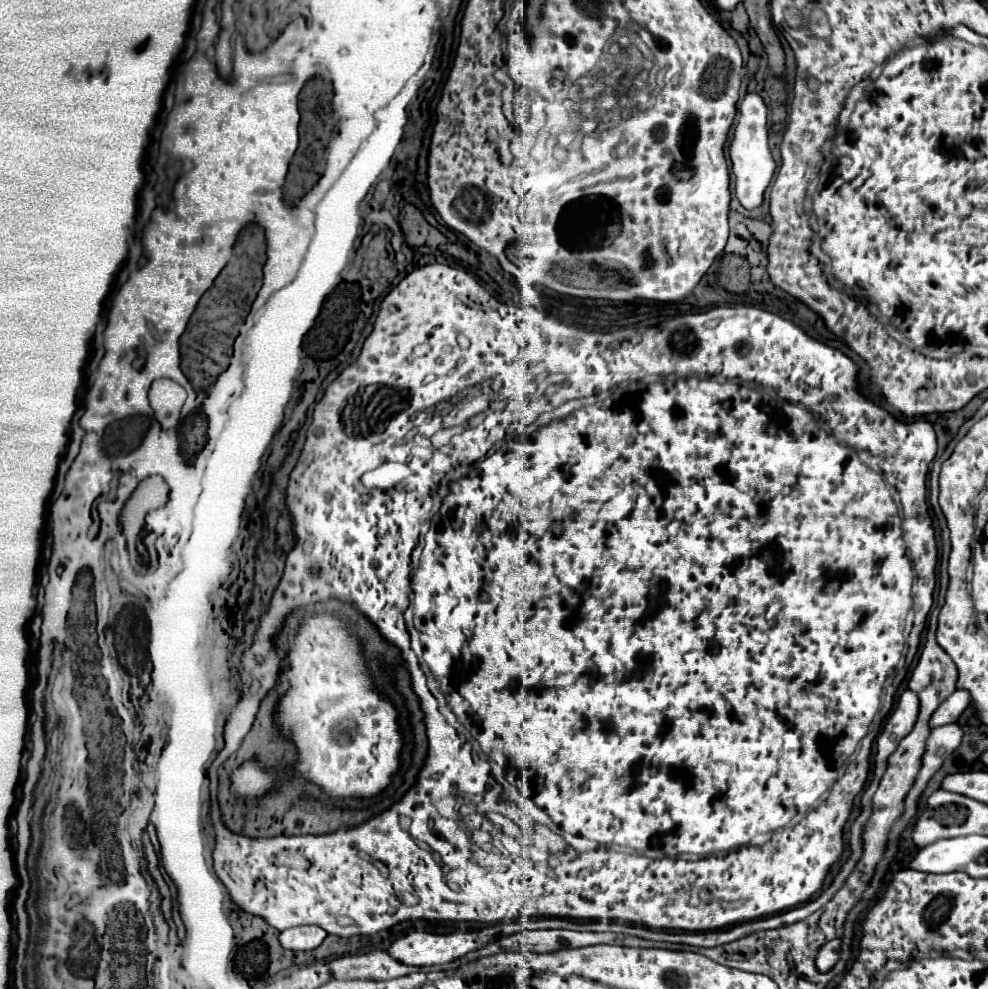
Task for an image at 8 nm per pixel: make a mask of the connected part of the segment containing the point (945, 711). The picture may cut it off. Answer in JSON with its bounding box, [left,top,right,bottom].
[932,690,972,728]

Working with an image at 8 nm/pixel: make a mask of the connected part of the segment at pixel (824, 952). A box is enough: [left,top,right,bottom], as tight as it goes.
[816,940,842,972]

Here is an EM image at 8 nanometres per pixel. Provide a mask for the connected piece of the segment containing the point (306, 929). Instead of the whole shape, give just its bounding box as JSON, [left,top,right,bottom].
[280,926,328,952]

